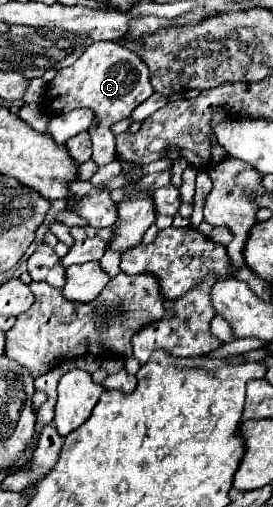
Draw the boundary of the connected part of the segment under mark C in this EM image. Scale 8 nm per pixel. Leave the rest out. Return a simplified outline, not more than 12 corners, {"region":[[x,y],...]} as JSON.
{"region":[[98,41],[46,89],[50,115],[90,107],[92,161],[116,159],[110,125],[154,93],[148,65]]}

